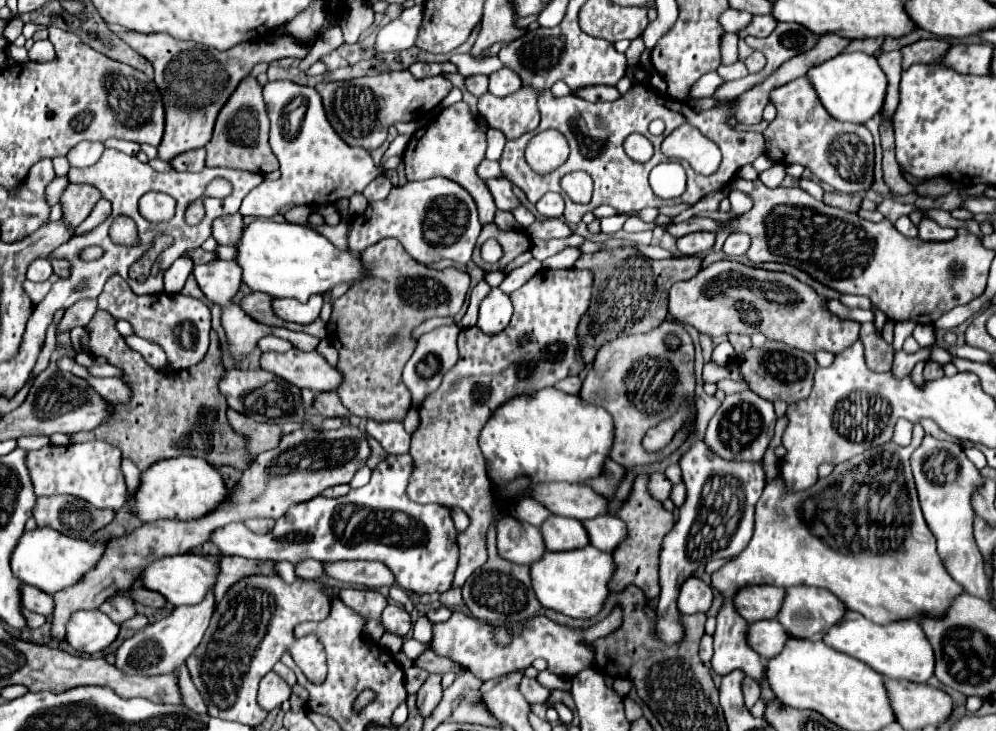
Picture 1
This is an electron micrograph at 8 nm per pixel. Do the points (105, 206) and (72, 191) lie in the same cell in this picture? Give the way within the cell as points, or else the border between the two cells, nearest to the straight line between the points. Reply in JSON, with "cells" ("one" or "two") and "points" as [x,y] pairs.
{"cells":"two","points":[[77,227],[91,214],[91,211],[93,210],[93,207],[97,204],[97,201],[99,201],[99,199],[102,198]]}

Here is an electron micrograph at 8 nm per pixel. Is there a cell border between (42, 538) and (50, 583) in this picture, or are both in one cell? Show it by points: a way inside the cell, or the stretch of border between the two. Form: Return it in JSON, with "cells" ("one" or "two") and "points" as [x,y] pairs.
{"cells":"one","points":[[38,561]]}

